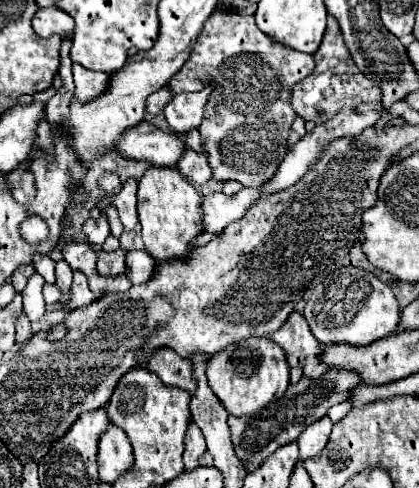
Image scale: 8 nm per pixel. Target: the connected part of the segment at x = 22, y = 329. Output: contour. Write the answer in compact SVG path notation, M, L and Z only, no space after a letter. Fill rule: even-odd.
M20 315L18 323L16 323L16 343L18 343L18 347L26 345L26 341L30 341L30 335L32 335L30 321L28 321L28 317Z

